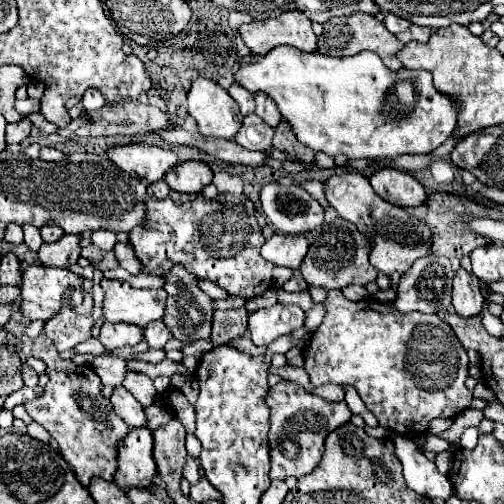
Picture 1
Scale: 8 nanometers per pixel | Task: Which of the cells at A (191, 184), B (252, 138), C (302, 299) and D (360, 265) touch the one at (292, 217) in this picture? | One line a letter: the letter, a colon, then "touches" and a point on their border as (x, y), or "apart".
A: apart
B: apart
C: apart
D: touches (316, 228)

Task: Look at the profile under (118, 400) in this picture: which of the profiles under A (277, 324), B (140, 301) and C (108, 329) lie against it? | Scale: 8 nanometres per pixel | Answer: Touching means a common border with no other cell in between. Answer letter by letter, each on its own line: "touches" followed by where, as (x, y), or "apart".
A: apart
B: apart
C: apart

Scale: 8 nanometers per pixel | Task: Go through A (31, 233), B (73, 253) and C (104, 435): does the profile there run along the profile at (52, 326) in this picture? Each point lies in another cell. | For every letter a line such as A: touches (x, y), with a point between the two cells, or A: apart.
A: apart
B: apart
C: touches (51, 340)

